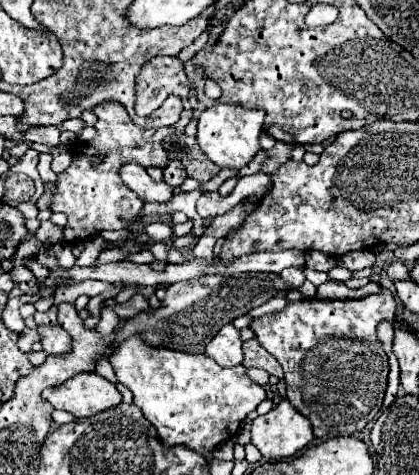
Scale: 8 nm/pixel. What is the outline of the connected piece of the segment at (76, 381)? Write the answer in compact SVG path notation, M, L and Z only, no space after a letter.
M78 373L58 387L48 387L42 397L54 405L54 409L64 409L76 417L90 417L122 401L120 391L114 383L100 377L98 373Z

